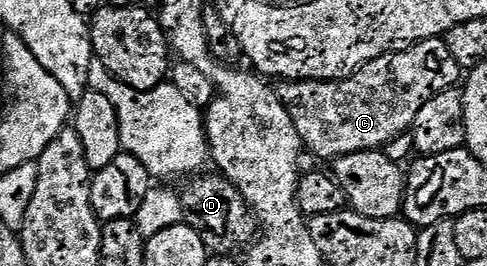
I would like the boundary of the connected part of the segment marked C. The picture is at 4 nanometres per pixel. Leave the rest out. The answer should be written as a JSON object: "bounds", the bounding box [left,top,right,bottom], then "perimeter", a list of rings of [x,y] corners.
{"bounds":[275,38,463,162],"perimeter":[[[434,38],[421,40],[410,48],[404,48],[402,52],[388,52],[379,58],[368,60],[362,68],[339,80],[281,82],[276,85],[275,91],[287,114],[291,114],[291,122],[302,145],[308,151],[310,148],[315,155],[322,156],[326,162],[332,162],[338,156],[384,149],[390,141],[406,135],[413,127],[415,114],[423,110],[423,102],[427,102],[443,90],[454,87],[462,76],[463,70],[455,62],[455,58],[451,58],[451,50],[447,50],[444,39]]]}

